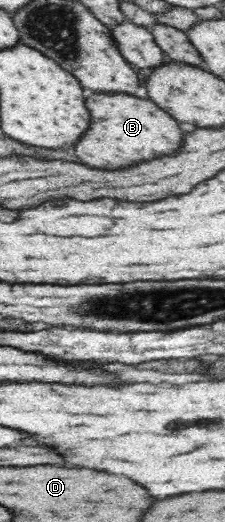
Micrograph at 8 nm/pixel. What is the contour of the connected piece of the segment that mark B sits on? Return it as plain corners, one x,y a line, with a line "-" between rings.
93,91
86,97
89,110
87,131
71,145
81,163
99,169
119,169
137,161
171,155
181,145
183,133
177,120
155,102
129,93
100,93

